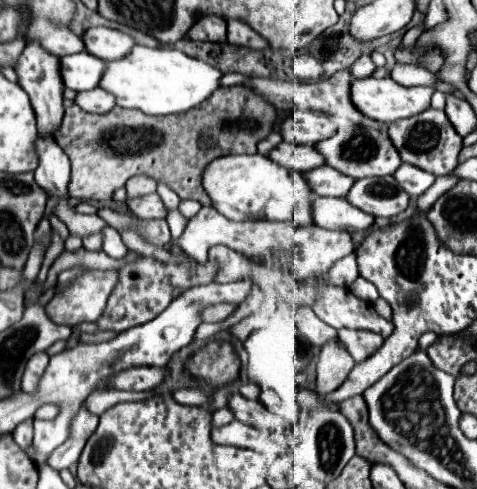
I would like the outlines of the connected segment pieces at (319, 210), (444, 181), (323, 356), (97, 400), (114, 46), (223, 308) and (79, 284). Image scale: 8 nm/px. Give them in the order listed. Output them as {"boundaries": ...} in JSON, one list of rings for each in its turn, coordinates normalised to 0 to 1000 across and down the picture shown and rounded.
{"boundaries":[[[[658,405],[654,454],[688,470],[746,474],[776,466],[784,446],[776,438],[755,434],[721,405]]],[[[922,360],[922,364],[914,364],[914,372],[876,405],[876,434],[897,434],[901,421],[906,421],[931,393],[939,393],[956,372],[960,372],[956,360]]],[[[692,695],[675,708],[667,728],[667,777],[662,798],[667,806],[692,806],[730,773],[730,761],[742,753],[742,736],[730,716],[713,703],[713,695]]],[[[197,798],[184,814],[180,814],[180,826],[184,838],[201,851],[218,847],[226,834],[235,834],[239,826],[256,822],[256,818],[285,818],[285,810],[277,810],[277,802],[256,802],[256,798],[243,798],[243,802],[222,802],[222,798]]],[[[184,57],[172,74],[172,86],[180,94],[180,106],[218,127],[264,115],[281,94],[281,82],[268,70],[235,57]]],[[[449,622],[449,626],[436,626],[423,642],[428,658],[465,658],[474,654],[499,626],[495,622]]],[[[189,552],[168,564],[130,601],[113,605],[96,638],[117,663],[155,667],[168,658],[201,658],[222,630],[222,613],[247,577],[243,552]]]]}

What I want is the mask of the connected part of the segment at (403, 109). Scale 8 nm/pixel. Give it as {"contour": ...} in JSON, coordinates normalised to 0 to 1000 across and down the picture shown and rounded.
{"contour":[[[759,160],[759,164],[738,164],[734,172],[734,204],[759,229],[767,241],[792,245],[801,254],[822,254],[826,245],[839,241],[860,241],[876,229],[889,229],[901,221],[901,196],[914,188],[910,176],[876,176],[876,180],[847,180],[830,172],[822,160]]]}

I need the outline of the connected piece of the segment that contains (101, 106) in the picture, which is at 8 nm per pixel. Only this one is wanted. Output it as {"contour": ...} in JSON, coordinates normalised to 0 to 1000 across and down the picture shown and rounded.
{"contour":[[[193,180],[193,184],[180,184],[180,188],[168,188],[155,209],[176,225],[176,229],[193,229],[193,233],[218,233],[218,229],[231,229],[243,209],[239,209],[239,196],[218,188],[214,180]]]}

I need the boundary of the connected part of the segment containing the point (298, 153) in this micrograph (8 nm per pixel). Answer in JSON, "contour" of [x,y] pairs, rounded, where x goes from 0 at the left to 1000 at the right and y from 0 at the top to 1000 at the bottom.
{"contour":[[[587,290],[579,303],[562,311],[562,323],[621,352],[646,352],[679,335],[679,323],[654,299],[621,299],[608,290]]]}

